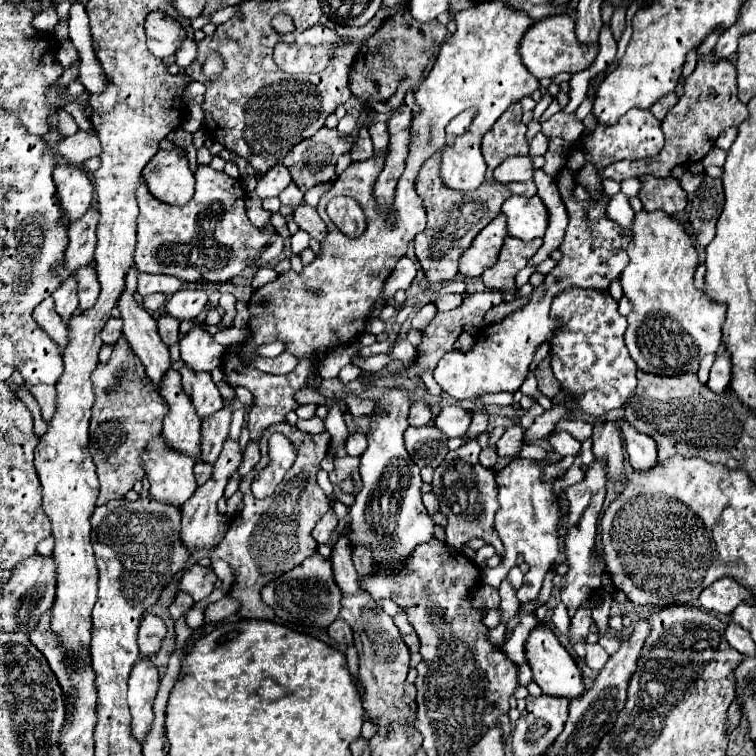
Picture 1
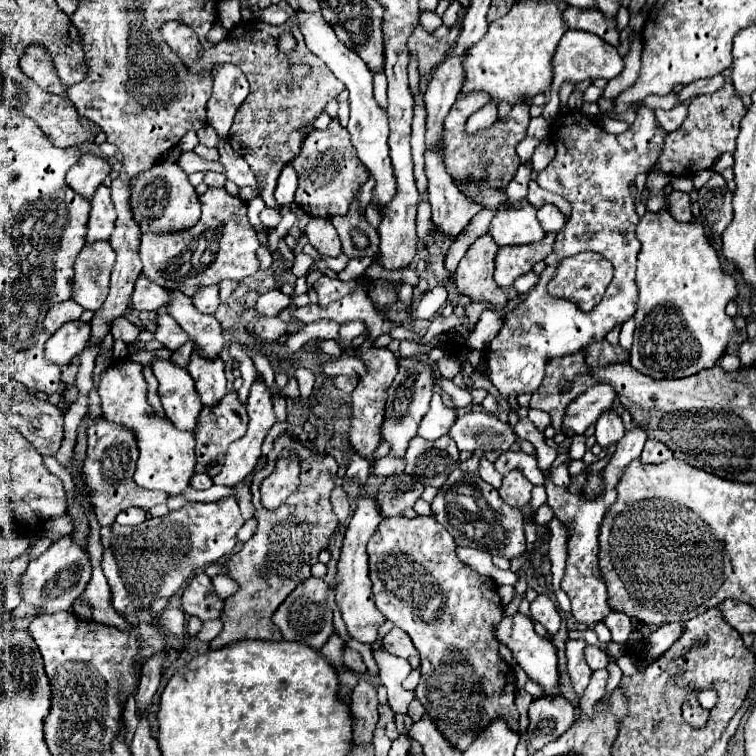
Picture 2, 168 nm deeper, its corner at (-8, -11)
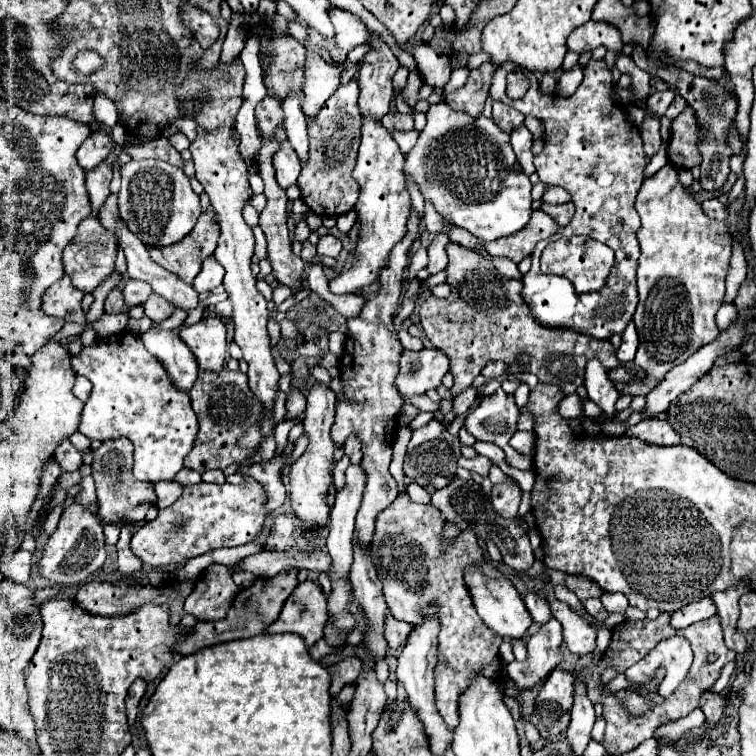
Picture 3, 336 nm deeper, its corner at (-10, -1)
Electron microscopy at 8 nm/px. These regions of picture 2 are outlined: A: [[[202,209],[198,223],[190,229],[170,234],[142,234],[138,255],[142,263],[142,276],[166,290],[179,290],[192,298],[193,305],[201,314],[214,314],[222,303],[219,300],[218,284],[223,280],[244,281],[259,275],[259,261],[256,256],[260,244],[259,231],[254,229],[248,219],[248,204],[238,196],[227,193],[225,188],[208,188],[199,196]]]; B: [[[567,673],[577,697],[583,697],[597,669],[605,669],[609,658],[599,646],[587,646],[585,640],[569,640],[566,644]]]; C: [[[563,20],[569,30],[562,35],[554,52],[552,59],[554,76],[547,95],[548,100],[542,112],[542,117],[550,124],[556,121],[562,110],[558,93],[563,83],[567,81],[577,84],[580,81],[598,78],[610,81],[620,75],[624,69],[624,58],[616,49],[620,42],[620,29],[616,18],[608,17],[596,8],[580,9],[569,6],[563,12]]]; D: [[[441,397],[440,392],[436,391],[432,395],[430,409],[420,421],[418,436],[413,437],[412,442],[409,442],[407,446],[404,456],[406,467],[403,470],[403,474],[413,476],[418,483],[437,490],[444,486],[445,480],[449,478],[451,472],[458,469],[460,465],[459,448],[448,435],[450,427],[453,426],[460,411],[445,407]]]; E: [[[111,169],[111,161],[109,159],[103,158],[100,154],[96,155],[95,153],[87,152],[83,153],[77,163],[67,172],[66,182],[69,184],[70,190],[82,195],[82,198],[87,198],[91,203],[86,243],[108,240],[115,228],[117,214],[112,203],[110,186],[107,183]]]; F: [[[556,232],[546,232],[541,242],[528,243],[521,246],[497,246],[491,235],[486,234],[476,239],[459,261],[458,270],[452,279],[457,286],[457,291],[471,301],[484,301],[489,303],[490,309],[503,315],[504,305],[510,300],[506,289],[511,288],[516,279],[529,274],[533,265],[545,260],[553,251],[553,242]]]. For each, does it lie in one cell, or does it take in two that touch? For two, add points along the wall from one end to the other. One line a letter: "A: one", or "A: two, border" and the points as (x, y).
A: two, border (217, 286), (204, 285), (192, 297)
B: two, border (586, 645), (583, 650), (584, 660), (594, 671)
C: two, border (569, 30), (587, 30), (600, 36), (615, 48)
D: two, border (447, 434), (434, 439), (418, 436)
E: two, border (106, 181), (104, 180), (95, 189), (90, 199)
F: two, border (499, 246), (493, 261), (493, 279), (505, 290)

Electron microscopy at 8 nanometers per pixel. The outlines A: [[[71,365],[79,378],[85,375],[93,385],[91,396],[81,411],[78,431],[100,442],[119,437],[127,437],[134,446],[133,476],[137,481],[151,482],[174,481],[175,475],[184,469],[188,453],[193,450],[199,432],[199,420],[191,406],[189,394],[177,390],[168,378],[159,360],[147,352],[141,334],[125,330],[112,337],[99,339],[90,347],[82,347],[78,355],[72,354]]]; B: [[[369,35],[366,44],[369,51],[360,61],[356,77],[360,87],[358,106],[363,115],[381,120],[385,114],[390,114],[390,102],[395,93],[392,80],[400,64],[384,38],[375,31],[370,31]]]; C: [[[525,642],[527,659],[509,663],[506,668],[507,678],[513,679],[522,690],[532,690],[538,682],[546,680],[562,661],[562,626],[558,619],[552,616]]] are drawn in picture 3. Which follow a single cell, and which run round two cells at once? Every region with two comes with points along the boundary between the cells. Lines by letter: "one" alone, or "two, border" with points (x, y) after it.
A: one
B: one
C: one

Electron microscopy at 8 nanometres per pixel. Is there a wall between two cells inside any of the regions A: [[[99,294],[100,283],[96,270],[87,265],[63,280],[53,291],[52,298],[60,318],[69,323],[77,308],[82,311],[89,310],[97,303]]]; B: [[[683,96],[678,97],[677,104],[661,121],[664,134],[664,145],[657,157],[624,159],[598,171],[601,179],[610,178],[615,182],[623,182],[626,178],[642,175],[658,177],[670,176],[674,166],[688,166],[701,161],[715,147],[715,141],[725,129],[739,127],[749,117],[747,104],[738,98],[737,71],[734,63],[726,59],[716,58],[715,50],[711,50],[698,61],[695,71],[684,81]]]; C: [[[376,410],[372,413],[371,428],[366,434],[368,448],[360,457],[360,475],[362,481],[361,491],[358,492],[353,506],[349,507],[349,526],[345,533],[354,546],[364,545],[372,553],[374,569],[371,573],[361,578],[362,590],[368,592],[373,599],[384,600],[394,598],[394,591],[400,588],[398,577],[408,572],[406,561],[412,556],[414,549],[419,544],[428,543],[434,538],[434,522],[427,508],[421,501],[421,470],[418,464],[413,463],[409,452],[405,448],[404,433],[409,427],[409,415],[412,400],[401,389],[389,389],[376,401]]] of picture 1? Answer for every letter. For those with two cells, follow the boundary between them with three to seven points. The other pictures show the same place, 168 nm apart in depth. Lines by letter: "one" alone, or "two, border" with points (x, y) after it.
A: two, border (73, 274), (77, 282), (78, 307)
B: one
C: one

